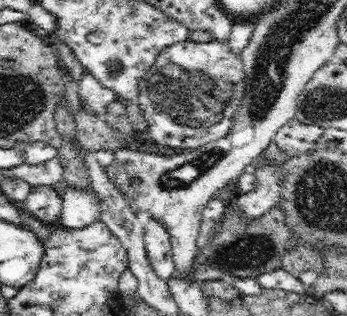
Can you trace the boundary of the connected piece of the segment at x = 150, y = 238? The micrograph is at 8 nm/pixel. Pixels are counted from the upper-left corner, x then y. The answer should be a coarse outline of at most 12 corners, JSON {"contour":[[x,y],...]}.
{"contour":[[149,219],[144,242],[150,265],[167,281],[175,273],[169,232]]}

